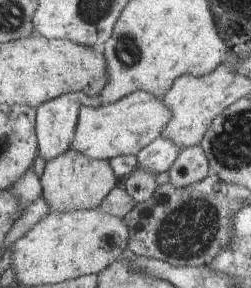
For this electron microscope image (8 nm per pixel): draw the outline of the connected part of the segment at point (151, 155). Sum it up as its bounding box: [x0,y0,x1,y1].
[138,137,182,175]

